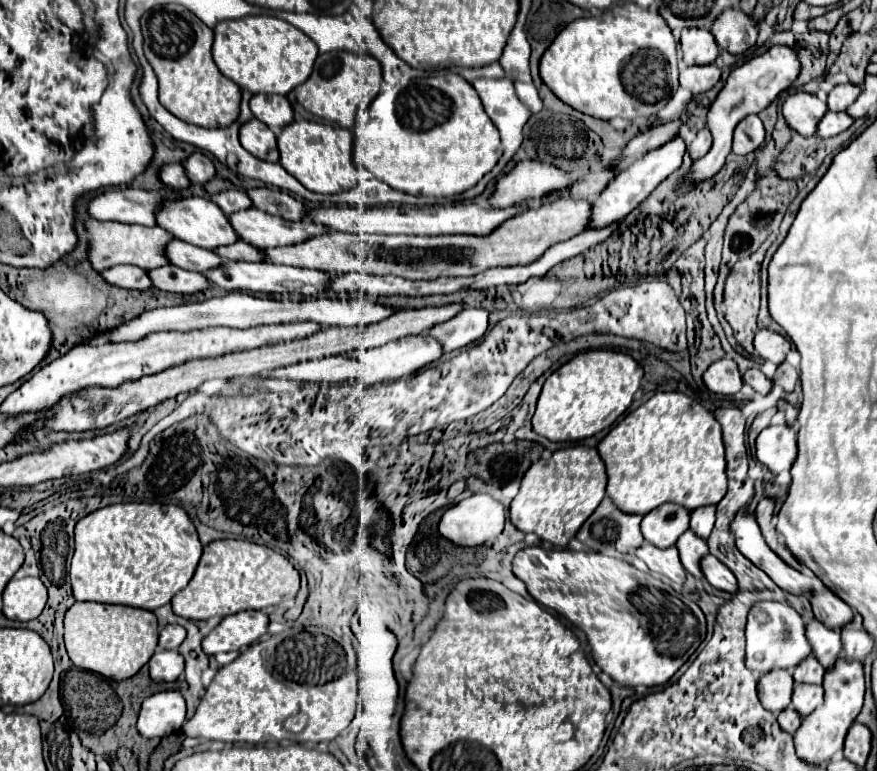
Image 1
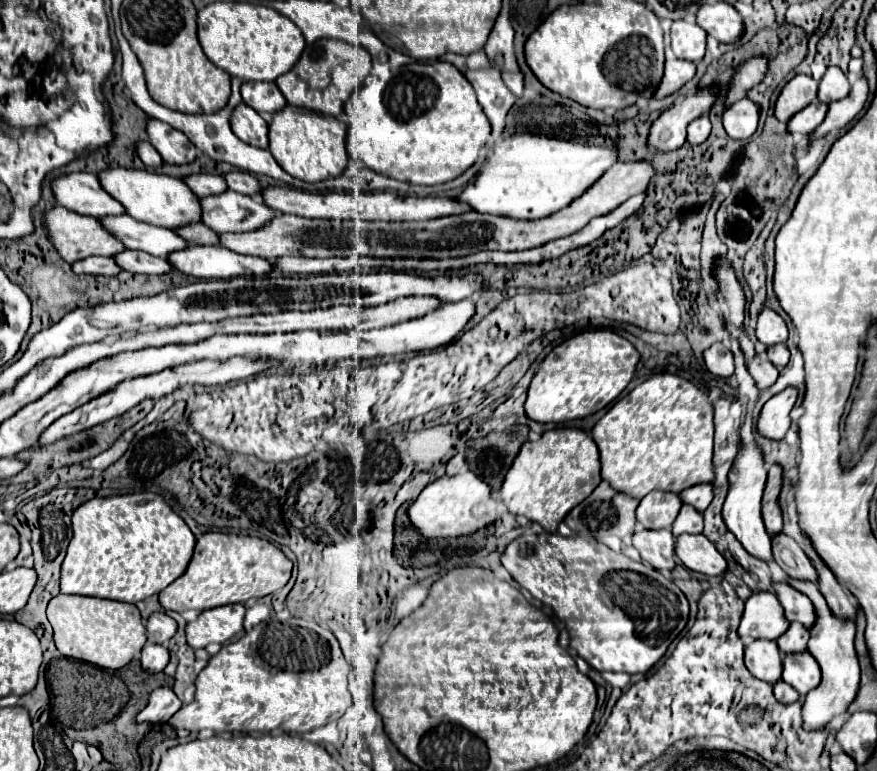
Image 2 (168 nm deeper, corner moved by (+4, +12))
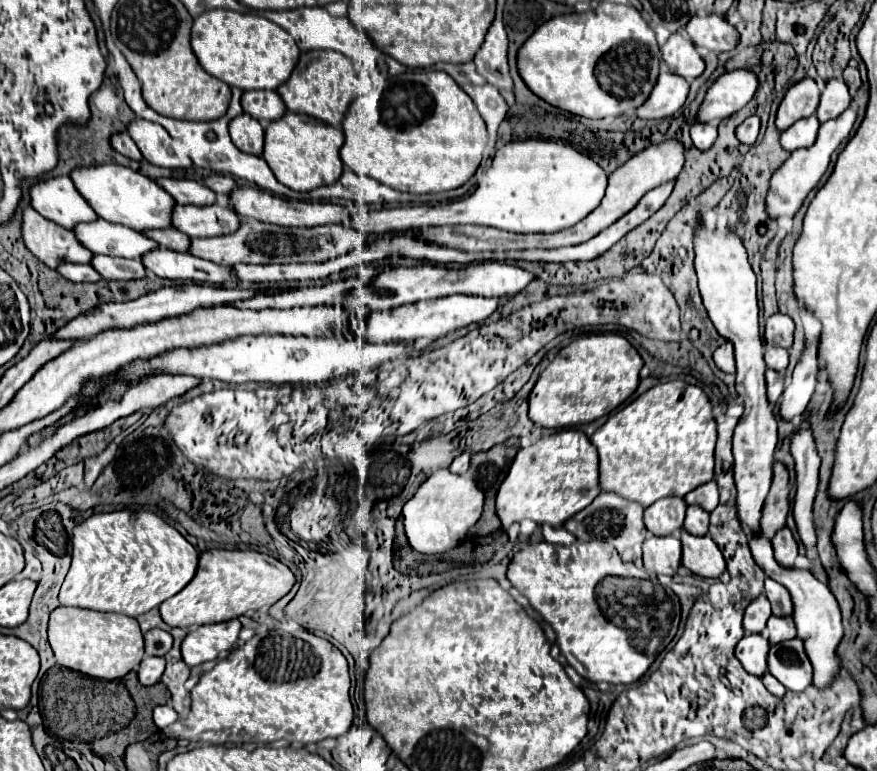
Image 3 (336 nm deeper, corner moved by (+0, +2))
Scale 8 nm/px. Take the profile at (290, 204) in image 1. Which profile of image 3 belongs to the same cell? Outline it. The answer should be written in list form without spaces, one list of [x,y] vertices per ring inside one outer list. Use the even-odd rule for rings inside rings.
[[[211,175],[205,179],[205,185],[209,189],[213,189],[217,195],[225,195],[229,197],[229,191],[237,189],[237,183],[233,177],[225,177],[225,175]]]

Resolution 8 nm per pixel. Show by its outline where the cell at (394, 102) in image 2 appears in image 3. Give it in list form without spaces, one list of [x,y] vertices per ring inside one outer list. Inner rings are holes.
[[[405,71],[391,77],[383,89],[357,97],[343,119],[345,143],[341,159],[357,175],[365,175],[405,193],[439,193],[467,183],[481,163],[487,129],[475,103],[443,71]]]

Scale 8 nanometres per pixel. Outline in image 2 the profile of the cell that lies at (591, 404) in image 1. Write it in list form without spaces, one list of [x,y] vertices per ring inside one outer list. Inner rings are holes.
[[[589,329],[577,333],[553,347],[543,359],[541,369],[529,385],[525,413],[537,423],[565,423],[571,419],[583,419],[619,397],[619,393],[633,379],[639,359],[639,351],[611,329]]]

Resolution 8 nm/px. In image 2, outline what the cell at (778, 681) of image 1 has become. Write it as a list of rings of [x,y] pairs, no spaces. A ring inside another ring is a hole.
[[[767,639],[747,641],[743,649],[743,659],[745,659],[745,667],[757,679],[767,683],[781,679],[781,655],[775,641],[767,641]]]

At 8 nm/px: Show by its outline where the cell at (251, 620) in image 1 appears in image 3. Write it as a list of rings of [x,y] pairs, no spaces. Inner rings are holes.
[[[239,619],[197,627],[183,639],[181,645],[183,661],[189,667],[195,667],[205,661],[217,659],[219,653],[229,651],[235,645],[235,641],[239,639],[239,631],[241,631]]]

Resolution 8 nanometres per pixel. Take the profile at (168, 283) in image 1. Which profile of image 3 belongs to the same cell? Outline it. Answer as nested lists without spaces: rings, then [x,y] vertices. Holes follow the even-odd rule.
[[[95,255],[91,265],[101,273],[103,279],[143,279],[145,277],[145,265],[135,259],[113,259],[109,255]]]

